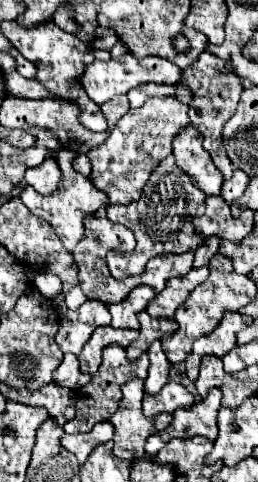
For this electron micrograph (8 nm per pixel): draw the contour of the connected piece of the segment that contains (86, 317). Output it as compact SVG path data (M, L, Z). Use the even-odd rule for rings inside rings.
M88 300L78 308L78 312L68 310L60 316L60 330L56 334L56 342L62 352L80 354L84 344L90 340L92 332L98 326L110 324L110 312L108 308L98 300Z

